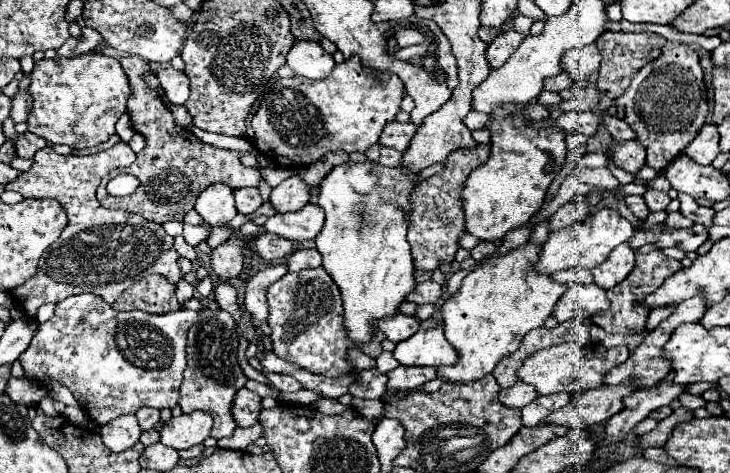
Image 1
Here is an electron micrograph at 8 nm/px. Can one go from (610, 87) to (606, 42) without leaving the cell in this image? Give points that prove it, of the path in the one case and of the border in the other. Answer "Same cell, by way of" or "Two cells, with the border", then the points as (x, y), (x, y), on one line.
Same cell, by way of (605, 65)

